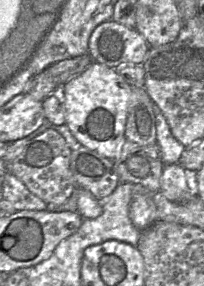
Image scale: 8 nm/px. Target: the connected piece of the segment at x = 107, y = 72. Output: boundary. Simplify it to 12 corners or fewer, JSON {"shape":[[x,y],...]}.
{"shape":[[93,61],[60,87],[65,124],[115,160],[133,86]]}

